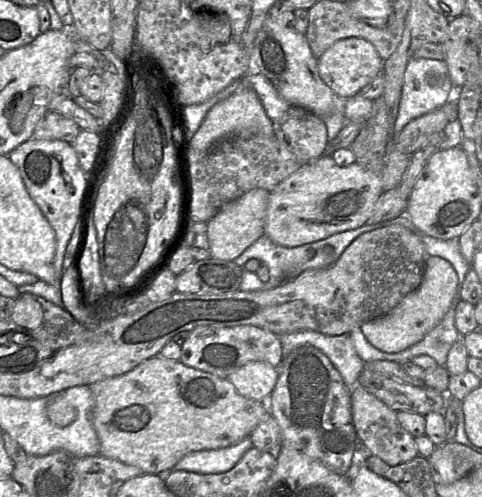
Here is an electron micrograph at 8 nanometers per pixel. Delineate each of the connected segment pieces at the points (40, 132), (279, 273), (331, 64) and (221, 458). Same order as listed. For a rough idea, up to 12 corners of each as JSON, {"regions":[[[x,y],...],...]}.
{"regions":[[[48,111],[31,139],[73,143],[81,130],[74,120]],[[263,234],[233,261],[265,263],[271,277],[292,280],[331,266],[330,253],[307,243],[280,246]],[[340,39],[317,59],[324,83],[344,100],[383,72],[369,41]],[[249,437],[228,447],[189,453],[158,474],[218,474],[253,447]]]}

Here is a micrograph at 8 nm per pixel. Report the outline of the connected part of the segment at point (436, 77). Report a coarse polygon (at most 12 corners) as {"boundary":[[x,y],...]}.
{"boundary":[[412,57],[404,73],[400,133],[454,95],[444,60]]}

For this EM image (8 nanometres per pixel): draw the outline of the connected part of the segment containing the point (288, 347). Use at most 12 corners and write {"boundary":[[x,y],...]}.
{"boundary":[[349,333],[279,335],[283,359],[299,346],[328,357],[350,391],[365,362]]}

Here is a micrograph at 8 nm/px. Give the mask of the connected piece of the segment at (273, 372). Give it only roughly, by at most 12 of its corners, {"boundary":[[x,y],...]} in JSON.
{"boundary":[[251,361],[227,380],[247,398],[267,401],[278,368]]}

